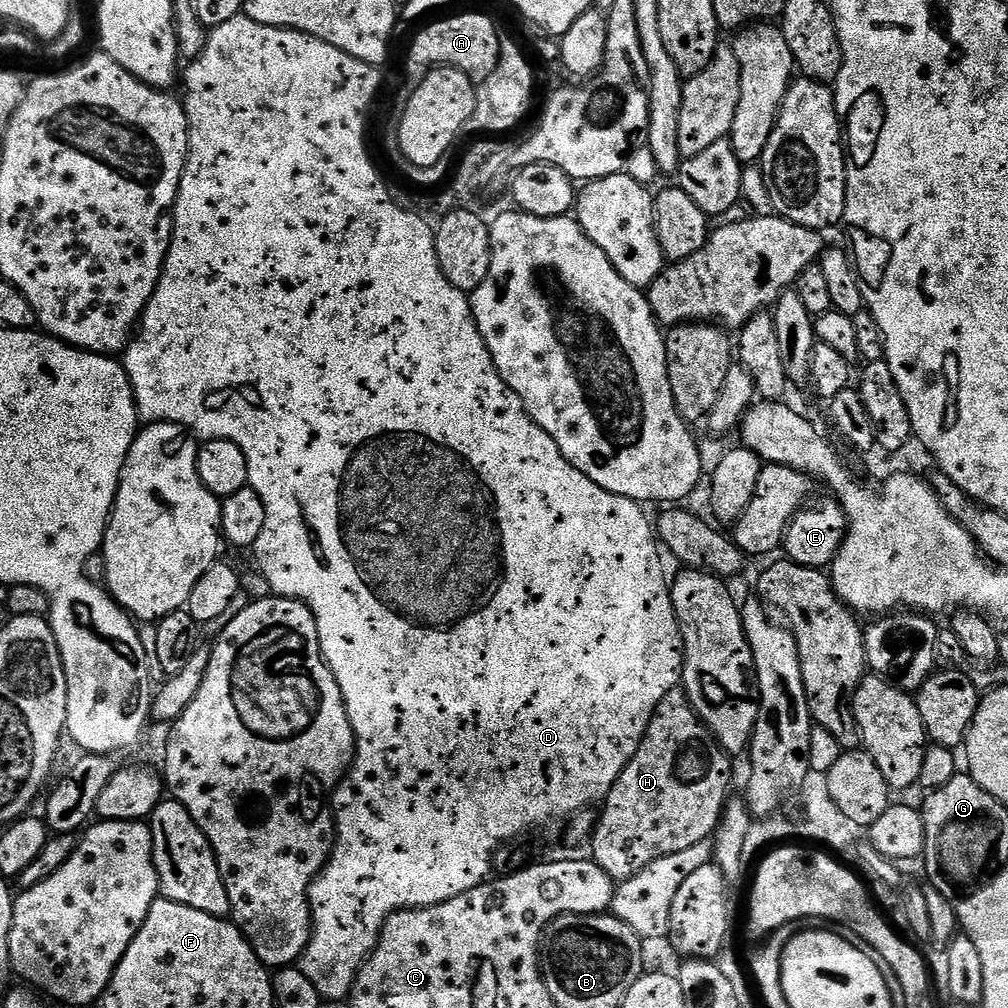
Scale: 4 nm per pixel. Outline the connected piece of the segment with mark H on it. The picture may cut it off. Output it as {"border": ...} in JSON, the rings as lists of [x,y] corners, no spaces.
{"border":[[[683,690],[666,694],[666,698],[658,702],[634,758],[630,758],[618,782],[614,782],[602,801],[600,816],[598,812],[590,837],[591,859],[606,870],[613,882],[619,882],[650,866],[654,858],[678,854],[678,850],[687,850],[689,846],[694,846],[694,842],[709,839],[715,833],[730,796],[728,783],[732,780],[732,764],[728,760],[731,760],[729,753],[720,747],[711,730],[700,722],[688,695]]]}

